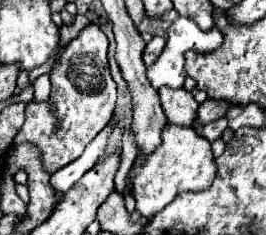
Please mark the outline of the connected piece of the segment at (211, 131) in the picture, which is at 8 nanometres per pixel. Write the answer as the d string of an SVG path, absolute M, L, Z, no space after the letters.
M227 119L211 121L211 123L207 123L205 127L201 127L201 135L203 135L205 139L209 139L209 141L215 141L215 139L221 137L221 133L223 133L225 127L227 127Z

